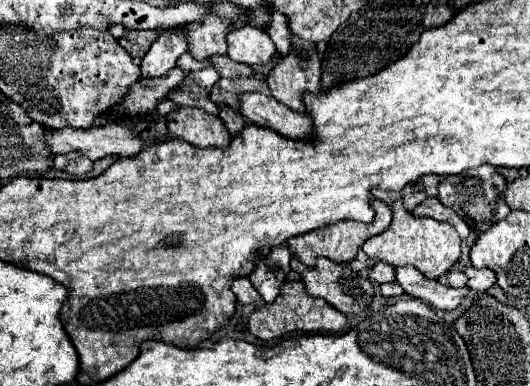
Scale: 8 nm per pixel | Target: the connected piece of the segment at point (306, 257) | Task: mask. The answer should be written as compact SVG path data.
M376 198L372 200L372 204L374 204L374 210L376 210L376 216L374 216L374 220L372 220L370 224L358 224L358 222L352 222L352 220L342 220L342 224L334 224L334 228L324 228L322 232L308 232L306 236L296 236L296 238L292 238L292 240L286 244L288 250L290 250L290 254L292 254L292 258L300 260L300 262L302 262L304 266L308 266L308 268L312 268L314 262L316 262L320 256L330 258L330 260L340 262L340 264L352 262L352 260L356 258L356 254L358 254L358 248L360 248L368 238L372 238L372 236L384 232L384 230L388 228L390 220L392 220L392 210L390 210L388 204L384 204L384 202L376 200Z

